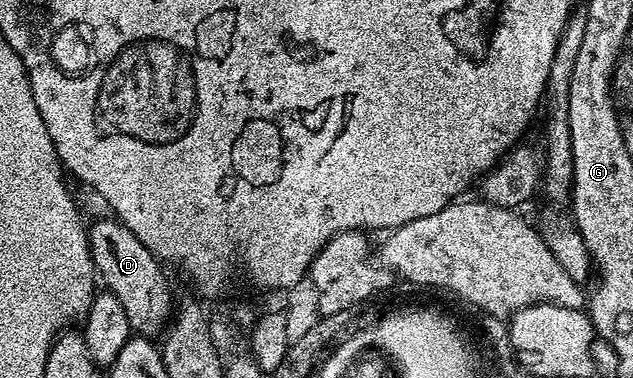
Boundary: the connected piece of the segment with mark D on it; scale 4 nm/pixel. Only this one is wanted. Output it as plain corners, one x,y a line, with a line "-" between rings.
111,216
106,217
101,219
100,222
90,223
87,232
91,259
95,265
98,281
102,285
104,282
107,285
104,286
106,293
117,296
117,300
125,307
125,316
129,316
132,331
144,338
154,339
166,331
173,317
171,282
167,279
166,272
163,271
166,270
164,263
160,262
153,252
149,252
149,248
145,248
145,244
141,244
141,240
137,240
137,236
133,236
133,232
129,232
129,228
125,228
122,222

